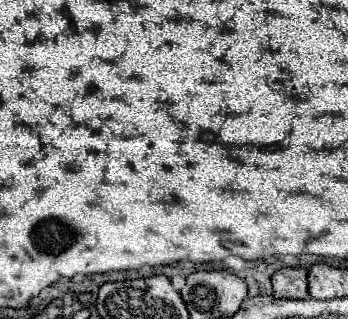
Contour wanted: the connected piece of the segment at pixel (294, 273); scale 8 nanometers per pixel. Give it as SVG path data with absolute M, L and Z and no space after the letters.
M283 268L273 274L273 294L277 298L301 300L307 298L307 270L305 268Z

